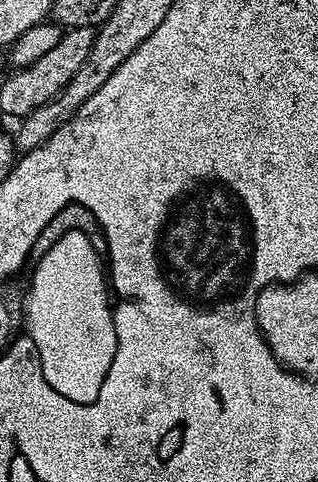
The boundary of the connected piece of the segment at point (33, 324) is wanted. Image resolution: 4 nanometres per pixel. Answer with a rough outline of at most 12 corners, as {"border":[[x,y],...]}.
{"border":[[80,229],[39,258],[26,328],[48,386],[96,402],[116,358],[103,257]]}

